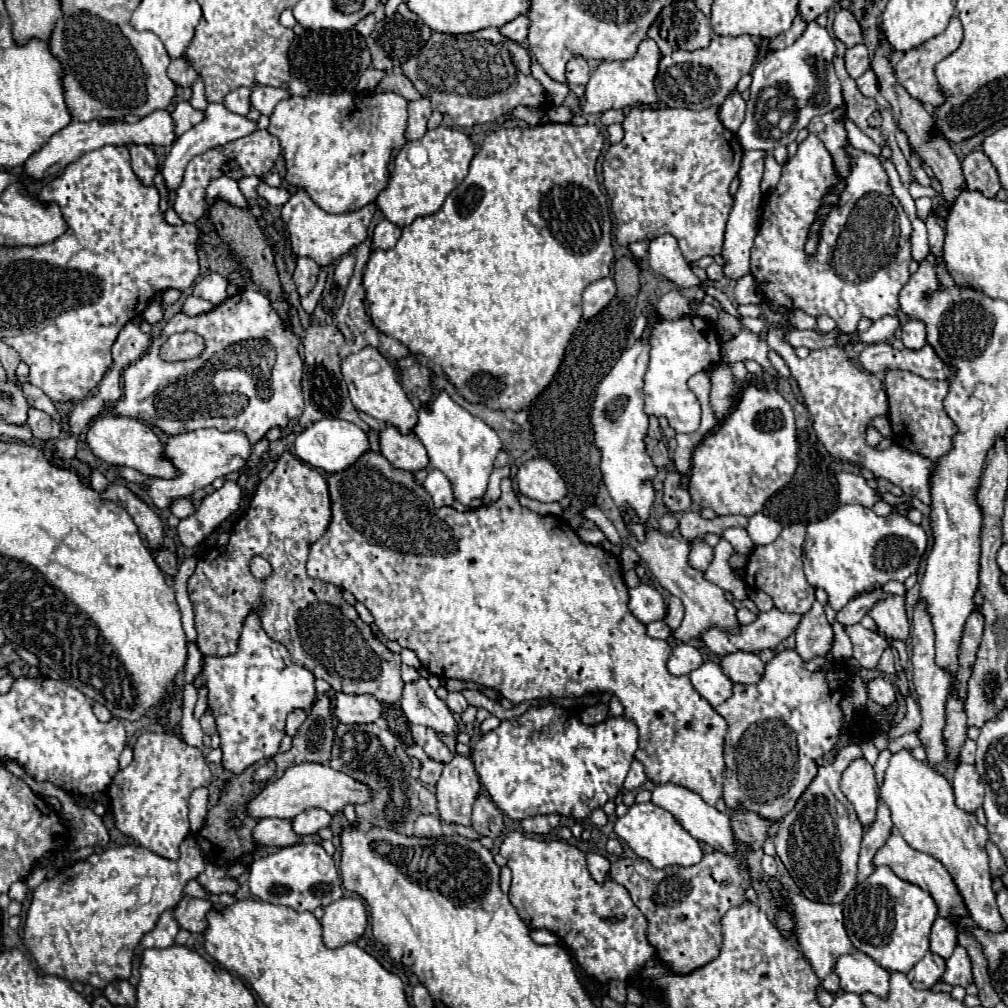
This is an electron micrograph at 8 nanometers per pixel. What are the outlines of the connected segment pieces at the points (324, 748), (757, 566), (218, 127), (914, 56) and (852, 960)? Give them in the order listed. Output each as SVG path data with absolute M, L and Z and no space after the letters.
M326 694L318 696L312 704L306 722L292 738L292 748L284 754L276 754L274 762L278 768L290 768L302 762L328 762L334 740L332 708Z
M790 524L786 526L780 536L766 546L756 546L754 552L748 558L744 578L750 584L750 570L754 570L754 588L766 592L772 600L774 606L780 612L788 614L804 614L810 610L814 598L814 588L806 582L804 572L802 572L802 542L806 536L806 526L804 524Z
M210 102L208 108L206 108L206 120L202 120L202 122L196 124L196 126L192 126L188 132L184 132L184 134L172 144L172 150L170 150L170 154L166 156L166 160L164 160L164 164L162 164L162 168L160 168L162 178L164 178L164 186L166 186L168 190L178 190L178 186L180 186L180 182L182 182L182 178L184 178L184 170L186 170L188 162L190 162L194 156L198 156L198 154L202 154L202 152L206 152L206 150L224 146L224 144L228 144L228 142L232 142L232 140L238 140L238 138L242 138L242 136L248 136L248 134L252 134L254 130L256 130L256 122L250 122L246 116L238 116L238 114L228 112L222 104Z
M954 14L952 20L950 20L950 24L948 24L948 28L946 28L942 34L938 34L936 38L924 42L924 44L918 46L918 48L908 50L908 52L904 54L904 58L896 64L894 72L896 72L896 78L898 78L900 86L904 86L904 88L908 90L908 94L912 94L912 98L920 100L922 104L928 104L928 106L932 106L932 108L942 106L946 96L944 96L942 86L938 84L938 80L936 80L936 76L934 76L934 66L936 66L942 58L946 58L946 56L950 56L954 50L958 50L960 42L962 42L962 22L960 22L960 18Z
M860 950L840 956L834 962L832 972L840 976L840 988L844 992L872 992L880 998L886 998L888 994L888 970L878 966Z

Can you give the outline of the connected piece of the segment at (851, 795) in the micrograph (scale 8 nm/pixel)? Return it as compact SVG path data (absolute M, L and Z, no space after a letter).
M864 758L854 760L844 770L840 788L842 788L844 796L850 800L850 804L854 806L862 826L870 828L876 818L876 806L878 806L876 780L874 780L872 766Z

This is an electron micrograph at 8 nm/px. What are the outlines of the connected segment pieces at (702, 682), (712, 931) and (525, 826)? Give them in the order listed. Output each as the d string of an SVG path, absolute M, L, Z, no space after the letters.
M706 662L690 674L690 682L698 694L702 694L710 706L722 704L732 694L732 680L726 678L718 664Z
M714 850L712 854L704 854L704 858L696 866L688 866L688 868L674 866L674 868L656 870L652 866L646 866L644 858L618 858L610 868L610 878L628 890L634 906L646 916L648 942L656 950L658 960L674 974L684 976L706 966L718 956L720 920L730 908L744 904L746 890L752 886L752 876L742 864L744 864L742 858L728 858L728 854L720 854L718 850Z
M552 814L552 816L534 816L534 818L526 818L520 822L522 830L528 834L548 834L552 828L560 826L560 816Z

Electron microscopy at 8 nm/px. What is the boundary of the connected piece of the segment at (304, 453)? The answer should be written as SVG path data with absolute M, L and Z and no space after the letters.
M322 418L318 422L314 422L312 426L308 426L294 442L294 454L318 468L318 470L324 470L328 474L332 472L342 472L346 470L350 464L354 464L366 450L368 450L368 438L364 434L364 430L360 430L356 424L352 422L346 422L346 420L338 420L338 418Z

